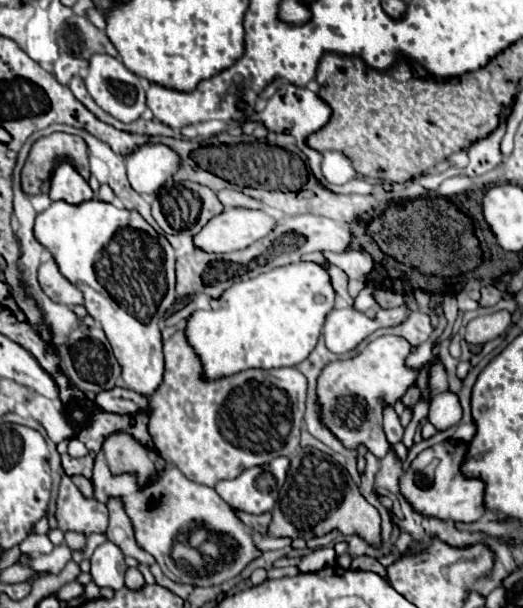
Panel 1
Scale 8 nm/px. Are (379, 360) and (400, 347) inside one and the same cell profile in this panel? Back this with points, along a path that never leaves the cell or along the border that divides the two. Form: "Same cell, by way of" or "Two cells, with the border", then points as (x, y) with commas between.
Same cell, by way of (389, 354)

